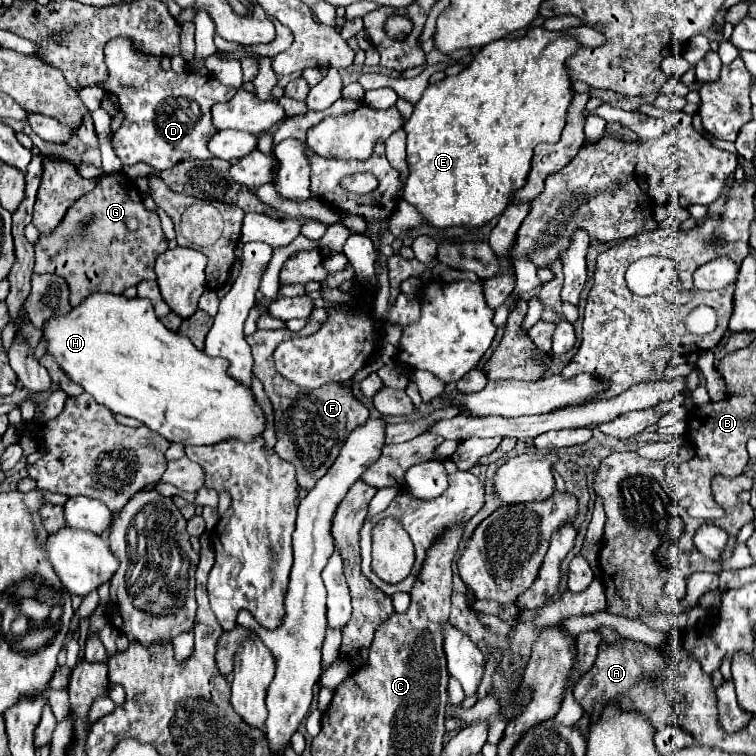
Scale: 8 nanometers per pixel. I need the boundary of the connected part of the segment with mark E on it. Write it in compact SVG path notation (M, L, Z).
M534 28L524 38L484 46L466 70L456 76L446 76L424 90L412 116L404 124L408 176L402 200L420 212L426 226L436 230L452 226L480 228L504 212L512 194L520 190L528 178L534 146L540 142L556 142L564 130L566 110L572 100L572 80L564 62L578 46L570 36Z

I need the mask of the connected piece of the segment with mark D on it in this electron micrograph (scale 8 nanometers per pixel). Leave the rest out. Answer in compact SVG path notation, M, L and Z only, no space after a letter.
M112 38L106 48L104 48L104 62L108 68L108 78L100 82L100 88L106 94L114 94L120 104L120 112L124 114L122 126L118 132L112 134L112 148L116 156L124 164L138 164L146 162L158 170L168 170L172 164L178 160L212 160L214 156L208 150L208 112L212 110L214 104L218 102L228 102L234 94L236 88L220 84L216 78L210 76L198 76L196 72L182 72L176 74L172 70L162 70L158 58L148 58L148 54L140 54L136 50L134 42L130 38Z

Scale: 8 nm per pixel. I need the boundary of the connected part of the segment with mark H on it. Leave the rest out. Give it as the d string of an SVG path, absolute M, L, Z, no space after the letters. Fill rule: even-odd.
M96 292L64 318L52 318L44 326L48 352L54 354L58 366L70 380L80 384L94 400L114 414L140 420L144 426L180 444L218 444L232 438L252 442L266 430L266 414L248 386L236 382L228 374L224 358L210 358L198 350L186 336L170 332L154 314L154 308L144 298L124 298L116 294Z

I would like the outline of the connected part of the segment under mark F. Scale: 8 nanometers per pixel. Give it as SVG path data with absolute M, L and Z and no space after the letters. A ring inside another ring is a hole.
M309 319L306 326L297 333L288 330L257 330L256 334L246 337L246 341L252 348L254 368L252 372L262 380L264 392L268 394L272 406L274 406L274 426L276 426L276 446L274 452L280 454L282 460L294 464L298 484L306 490L312 490L314 484L330 470L334 460L338 458L338 452L348 438L348 434L364 424L364 418L368 418L368 408L352 394L350 388L342 384L324 384L316 390L306 390L306 396L298 396L304 392L294 382L284 380L284 376L276 374L272 352L276 346L284 340L292 337L307 337L314 334L321 326L321 323ZM292 333L292 334L290 334Z

